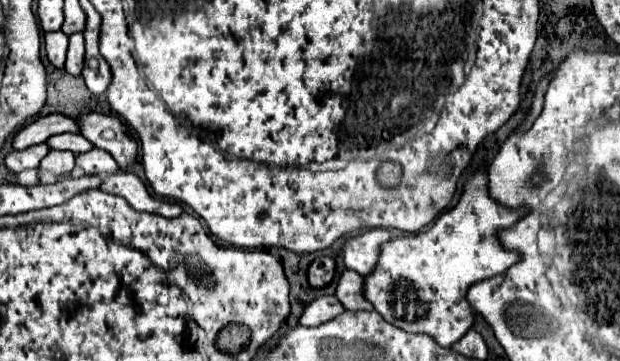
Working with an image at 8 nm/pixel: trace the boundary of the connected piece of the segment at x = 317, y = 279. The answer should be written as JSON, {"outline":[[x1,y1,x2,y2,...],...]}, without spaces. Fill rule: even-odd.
{"outline":[[319,257,309,265,309,283,313,287,325,287,335,275,335,261,331,257]]}

